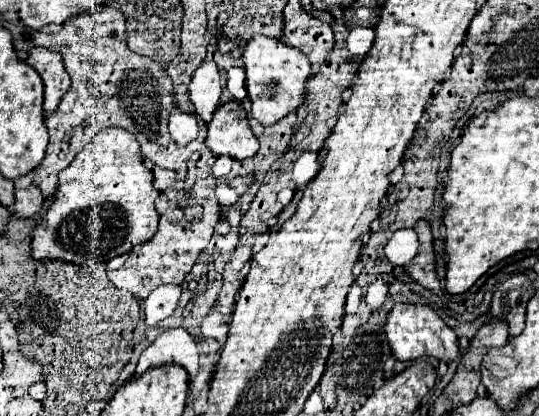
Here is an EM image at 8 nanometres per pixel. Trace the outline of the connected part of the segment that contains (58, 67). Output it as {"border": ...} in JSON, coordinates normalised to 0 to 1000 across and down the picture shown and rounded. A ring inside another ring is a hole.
{"border":[[[63,113],[52,123],[52,156],[59,156],[82,195],[82,267],[100,267],[115,228],[130,214],[130,185],[119,166],[115,137],[85,113]]]}

